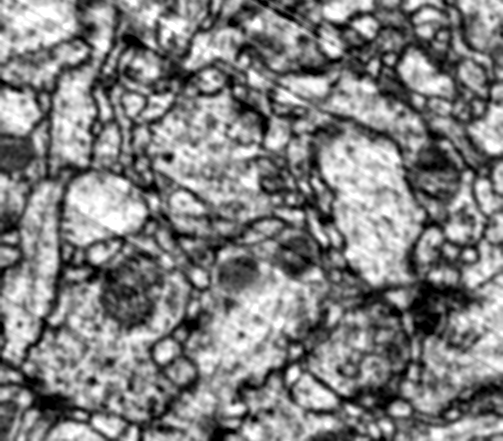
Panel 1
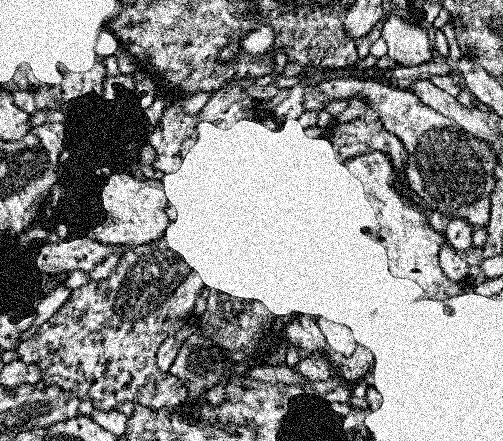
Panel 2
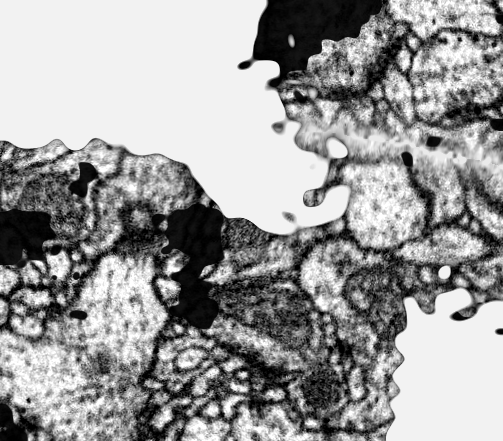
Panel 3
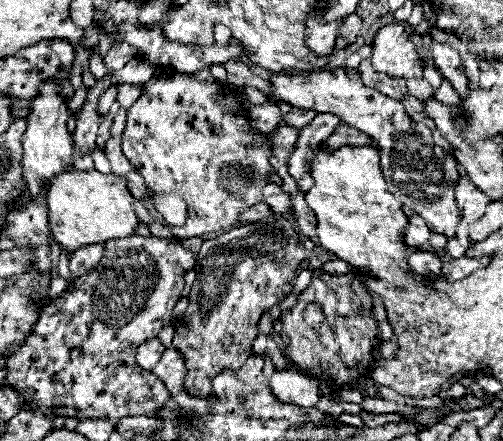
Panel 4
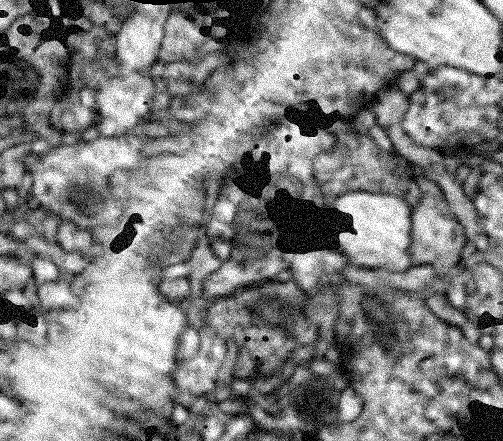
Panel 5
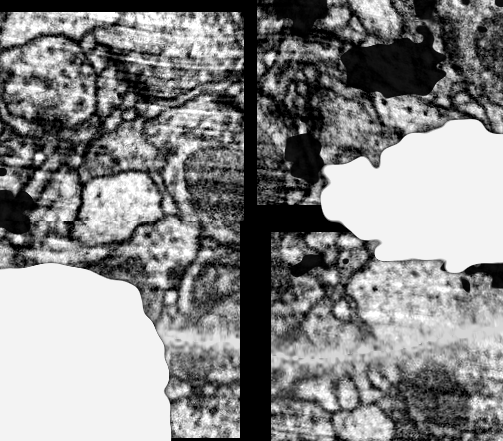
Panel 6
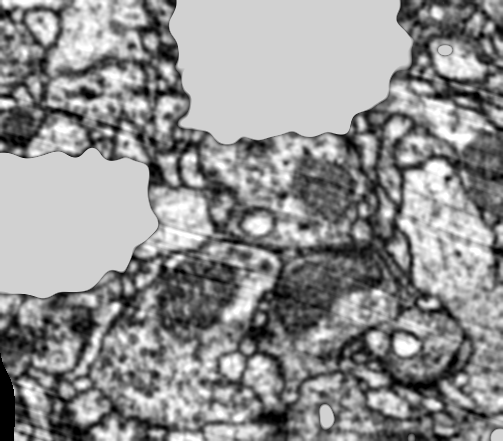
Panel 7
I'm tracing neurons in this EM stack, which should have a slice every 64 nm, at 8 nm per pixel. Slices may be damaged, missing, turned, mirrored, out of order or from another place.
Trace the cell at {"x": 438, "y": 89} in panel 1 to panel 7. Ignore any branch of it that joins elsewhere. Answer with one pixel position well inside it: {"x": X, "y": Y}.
{"x": 452, "y": 59}

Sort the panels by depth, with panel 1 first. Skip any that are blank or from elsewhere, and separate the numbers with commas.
1, 4, 7, 2, 3, 6, 5

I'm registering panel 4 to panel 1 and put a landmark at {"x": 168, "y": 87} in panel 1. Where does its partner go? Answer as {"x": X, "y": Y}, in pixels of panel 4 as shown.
{"x": 143, "y": 72}

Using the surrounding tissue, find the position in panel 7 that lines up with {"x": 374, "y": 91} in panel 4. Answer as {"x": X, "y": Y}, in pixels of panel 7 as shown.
{"x": 444, "y": 100}

